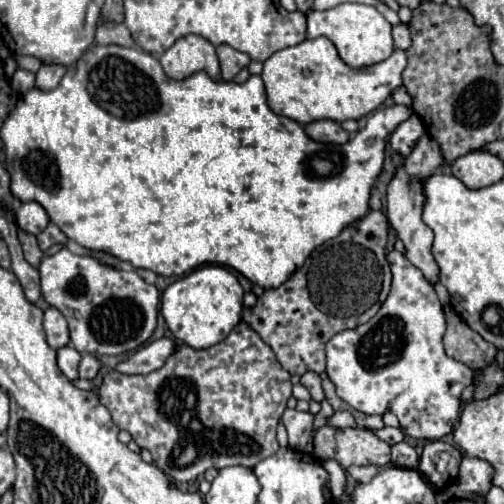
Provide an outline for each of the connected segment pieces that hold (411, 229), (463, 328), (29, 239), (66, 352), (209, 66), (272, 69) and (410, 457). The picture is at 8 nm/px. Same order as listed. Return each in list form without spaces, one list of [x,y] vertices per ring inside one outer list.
[[[424,133],[414,149],[402,159],[402,163],[396,167],[396,173],[394,177],[390,179],[388,183],[388,193],[386,193],[386,213],[388,213],[388,219],[390,219],[390,225],[396,229],[398,237],[404,241],[406,245],[406,257],[424,273],[424,277],[430,281],[430,283],[436,283],[438,281],[438,265],[432,257],[432,239],[434,239],[434,233],[432,229],[422,221],[422,209],[424,209],[424,181],[434,175],[442,165],[444,165],[444,155],[440,151],[440,145],[428,135]]]
[[[444,307],[446,311],[446,335],[444,335],[444,349],[446,355],[468,365],[470,369],[478,371],[488,367],[496,361],[498,349],[494,345],[488,345],[478,333],[474,333],[452,307]]]
[[[16,227],[16,231],[18,231],[18,241],[20,241],[20,245],[22,245],[22,251],[24,251],[26,261],[28,261],[32,267],[36,267],[36,265],[40,263],[40,257],[44,255],[44,253],[40,251],[38,243],[36,243],[36,237],[30,235],[30,233],[26,233],[26,231],[22,231],[20,227]]]
[[[70,345],[62,347],[62,349],[58,351],[56,359],[58,359],[60,371],[62,371],[68,379],[78,379],[76,369],[78,369],[78,363],[80,363],[80,353],[78,353],[74,347],[70,347]]]
[[[200,35],[180,37],[160,57],[164,73],[172,79],[186,79],[198,71],[206,71],[212,79],[218,79],[220,65],[214,45]]]
[[[306,39],[300,45],[280,49],[264,61],[262,79],[266,85],[268,105],[276,115],[290,117],[300,125],[308,125],[316,119],[360,119],[380,107],[396,85],[402,85],[402,71],[406,67],[406,53],[394,49],[394,53],[370,67],[352,69],[340,57],[330,39]]]
[[[406,441],[396,443],[392,447],[392,465],[396,467],[408,467],[408,469],[418,469],[418,455],[412,445]]]

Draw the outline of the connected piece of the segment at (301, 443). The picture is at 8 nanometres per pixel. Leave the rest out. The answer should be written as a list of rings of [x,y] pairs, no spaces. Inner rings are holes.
[[[286,408],[284,415],[282,415],[282,421],[288,431],[288,447],[302,451],[312,437],[314,417],[310,413],[300,413],[296,409]]]

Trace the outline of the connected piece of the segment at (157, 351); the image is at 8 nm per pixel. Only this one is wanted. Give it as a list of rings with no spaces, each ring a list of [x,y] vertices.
[[[162,337],[158,341],[152,341],[144,347],[140,347],[138,351],[134,351],[126,361],[118,363],[116,369],[120,373],[128,373],[128,375],[156,371],[166,363],[166,359],[174,353],[174,349],[176,349],[176,343],[170,337]]]

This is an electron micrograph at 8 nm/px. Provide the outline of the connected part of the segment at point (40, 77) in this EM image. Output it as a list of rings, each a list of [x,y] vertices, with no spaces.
[[[42,65],[40,71],[36,73],[36,89],[40,89],[40,91],[54,89],[60,83],[64,71],[66,71],[66,67],[62,67],[62,65]]]

